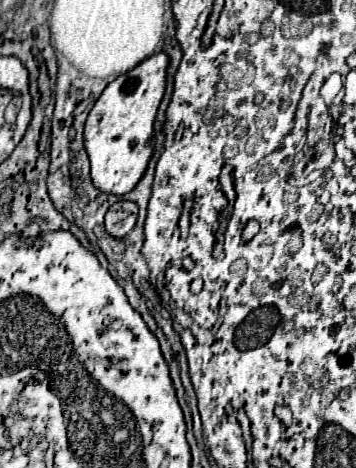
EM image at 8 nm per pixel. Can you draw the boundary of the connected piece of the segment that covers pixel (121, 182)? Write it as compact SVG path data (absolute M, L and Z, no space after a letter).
M164 52L154 54L152 58L146 58L128 74L122 74L114 82L110 82L102 92L102 96L96 100L94 108L90 110L84 126L84 148L90 158L90 176L98 190L114 196L124 196L144 176L148 160L154 152L154 118L166 88L166 68L168 68L168 56Z

